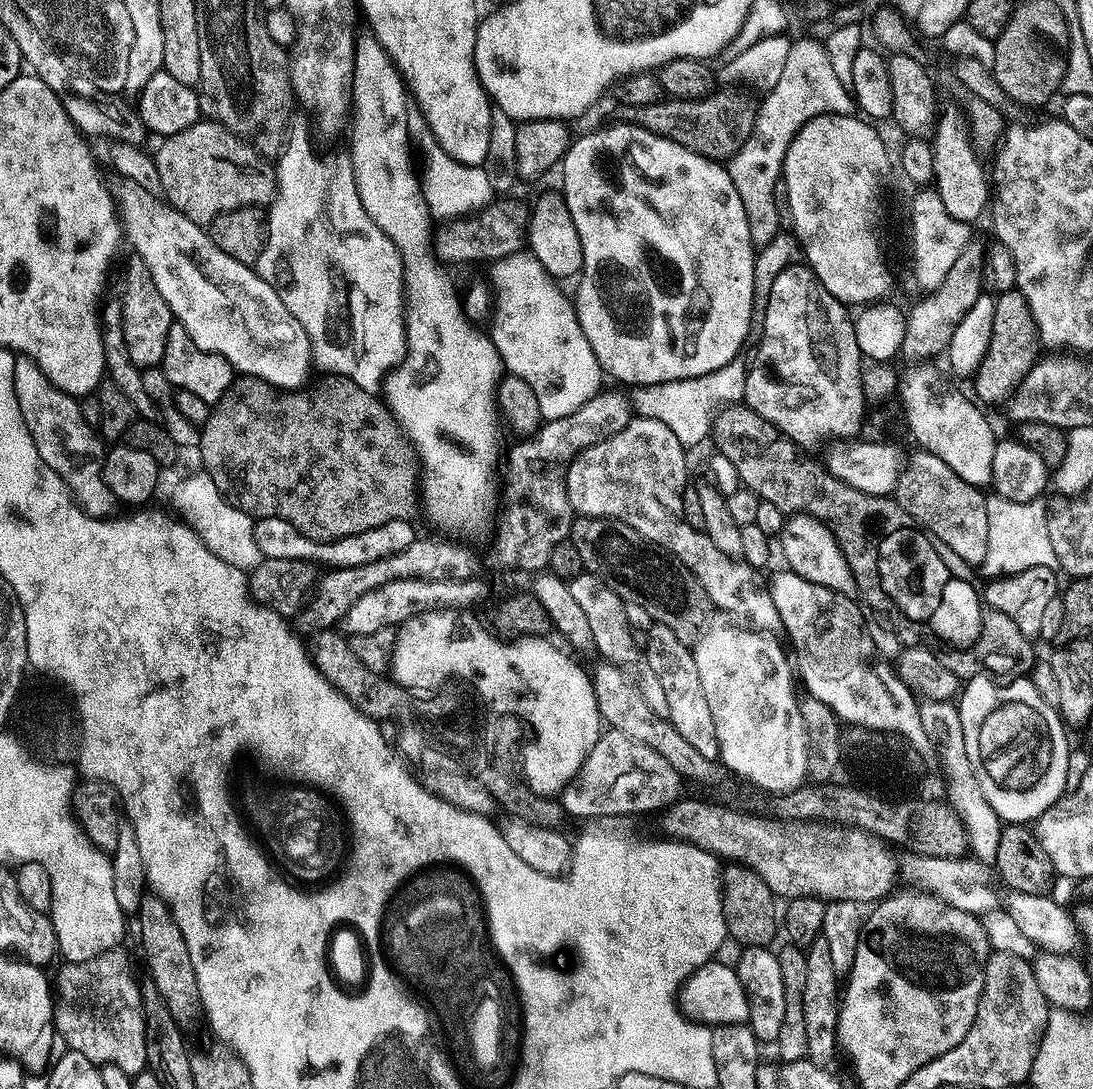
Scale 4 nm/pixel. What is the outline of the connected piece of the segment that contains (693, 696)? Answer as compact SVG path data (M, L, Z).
M653 623L651 629L646 632L648 645L643 645L644 657L650 662L650 670L658 674L658 683L662 685L662 691L666 693L666 706L668 715L666 719L706 758L716 760L720 754L718 734L714 730L714 714L710 714L710 706L706 703L706 693L702 691L702 678L698 678L698 666L692 657L692 648L689 645L678 642L674 630L667 626Z

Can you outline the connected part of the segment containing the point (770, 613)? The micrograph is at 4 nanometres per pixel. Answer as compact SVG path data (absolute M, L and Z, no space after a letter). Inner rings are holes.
M637 415L618 434L582 450L572 459L568 467L568 497L573 513L582 516L607 516L621 525L627 526L637 537L647 543L659 546L665 553L681 560L691 572L702 582L702 590L712 600L717 609L737 616L737 621L743 622L756 632L763 632L773 638L784 636L782 617L774 606L774 598L768 592L768 580L765 573L758 568L752 568L742 558L727 556L710 542L705 532L694 530L690 522L682 514L682 494L689 487L688 460L684 457L685 445L674 438L674 430L664 422Z

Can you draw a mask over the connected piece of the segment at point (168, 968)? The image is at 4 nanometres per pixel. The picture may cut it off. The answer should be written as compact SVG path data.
M145 894L138 913L140 919L140 944L144 947L144 960L148 963L150 982L158 990L166 1010L179 1024L181 1029L188 1030L195 1020L205 1019L202 998L198 992L200 979L194 974L194 962L190 962L190 950L186 950L186 938L178 930L168 903L155 894Z

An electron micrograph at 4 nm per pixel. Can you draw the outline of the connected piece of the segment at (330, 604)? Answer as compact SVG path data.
M417 538L398 554L390 554L386 558L378 558L378 562L370 562L366 566L350 566L349 568L333 568L325 571L317 579L306 603L294 617L294 628L297 633L311 634L323 628L337 625L343 616L362 594L368 594L378 586L386 586L386 582L395 580L471 580L472 556L465 545L453 542L448 538L440 540L424 540Z

